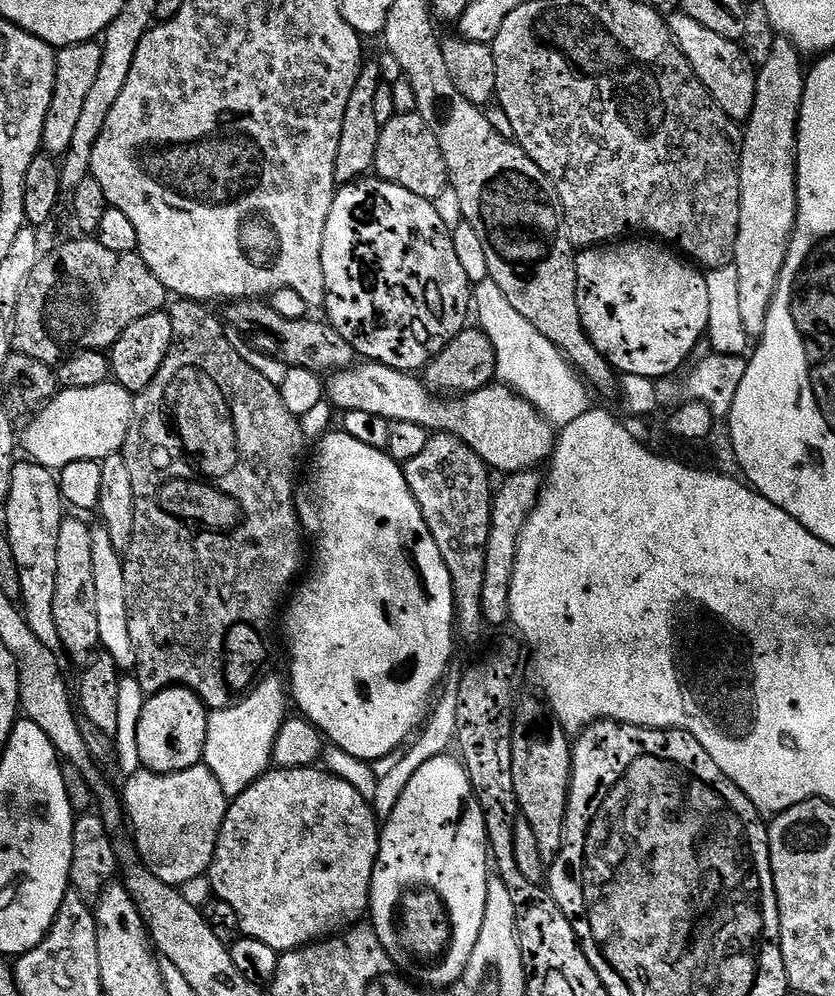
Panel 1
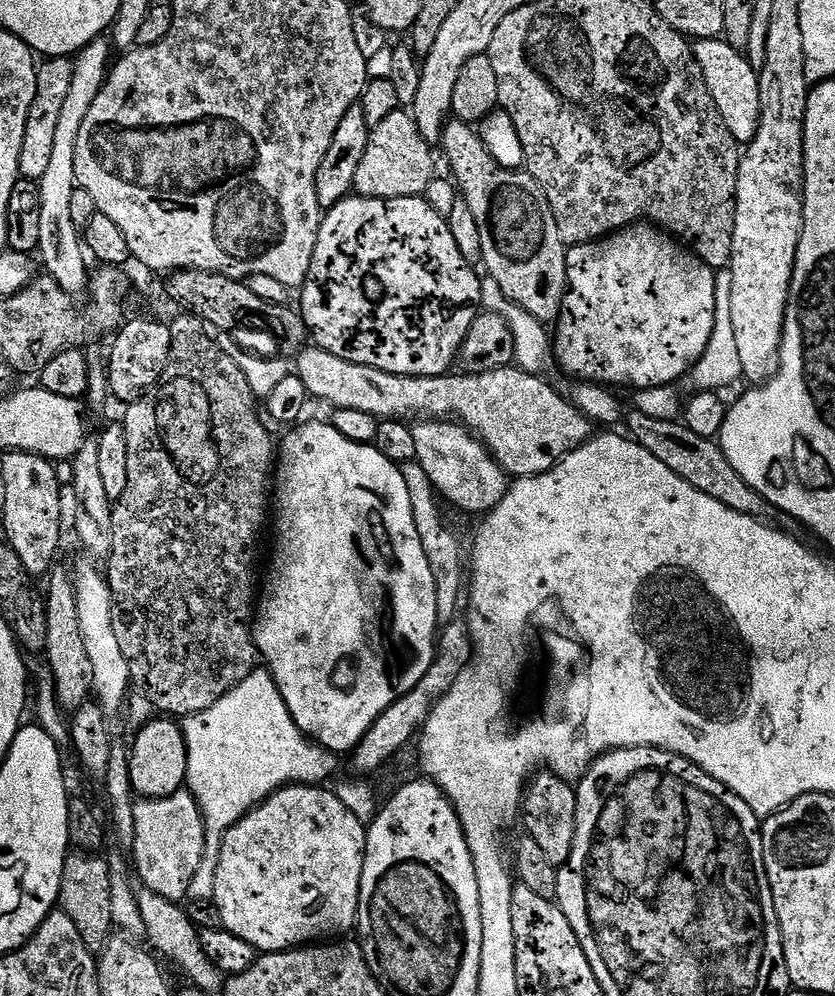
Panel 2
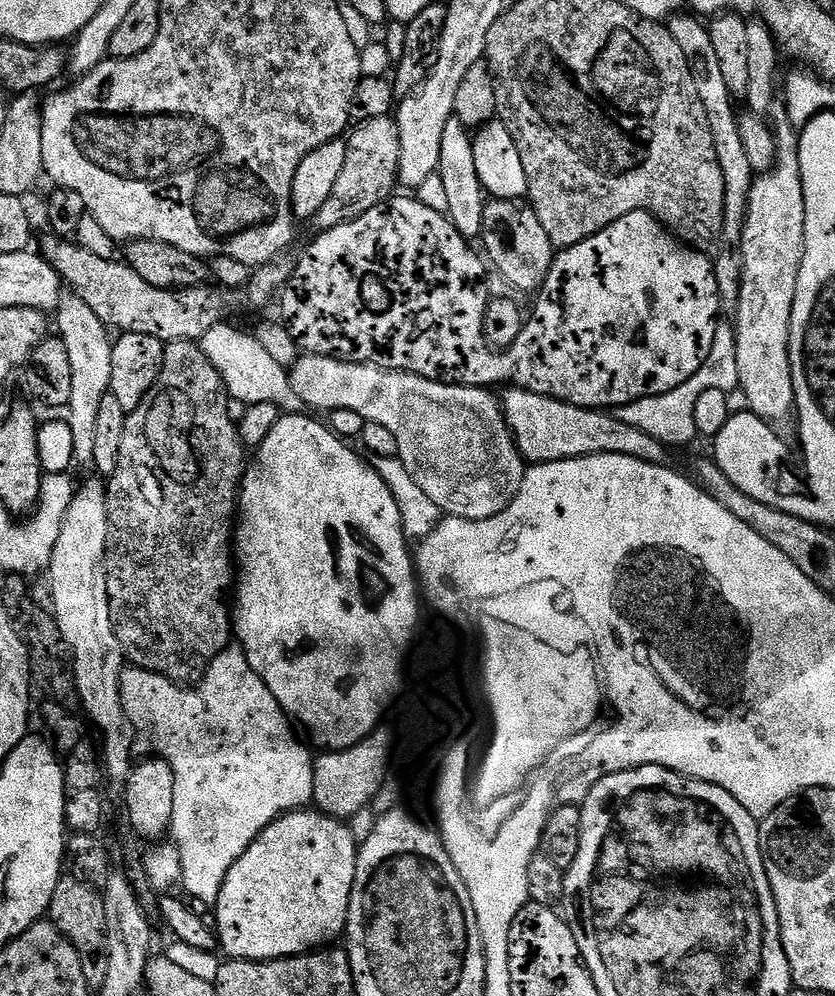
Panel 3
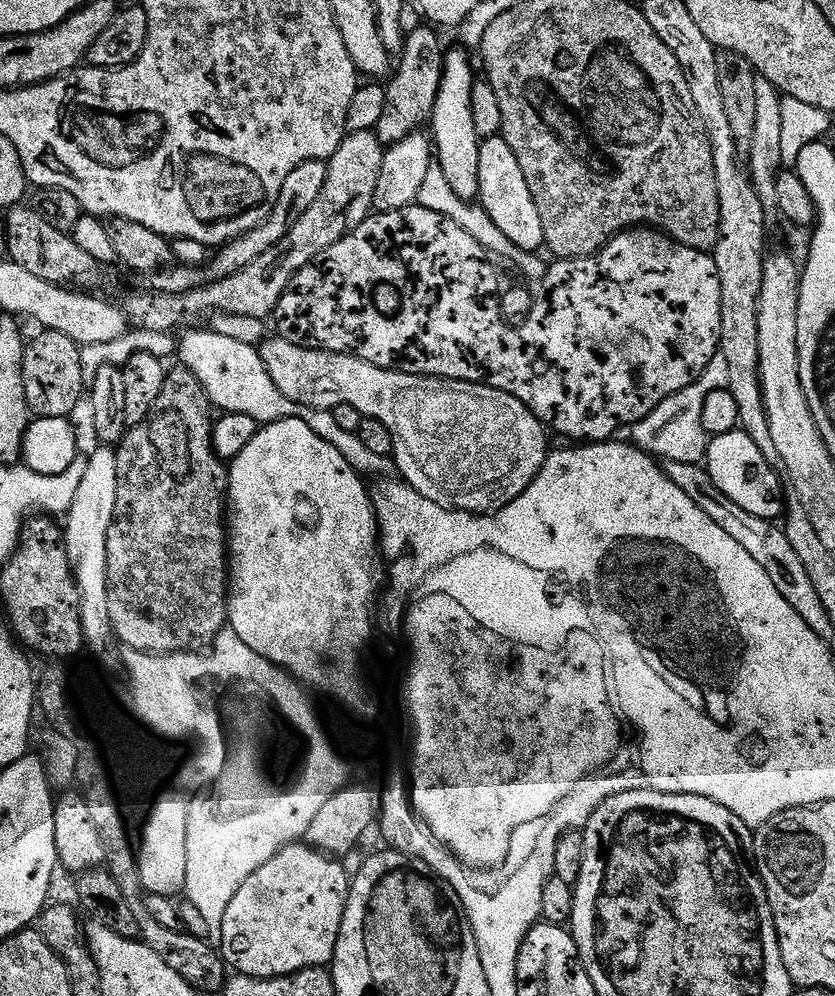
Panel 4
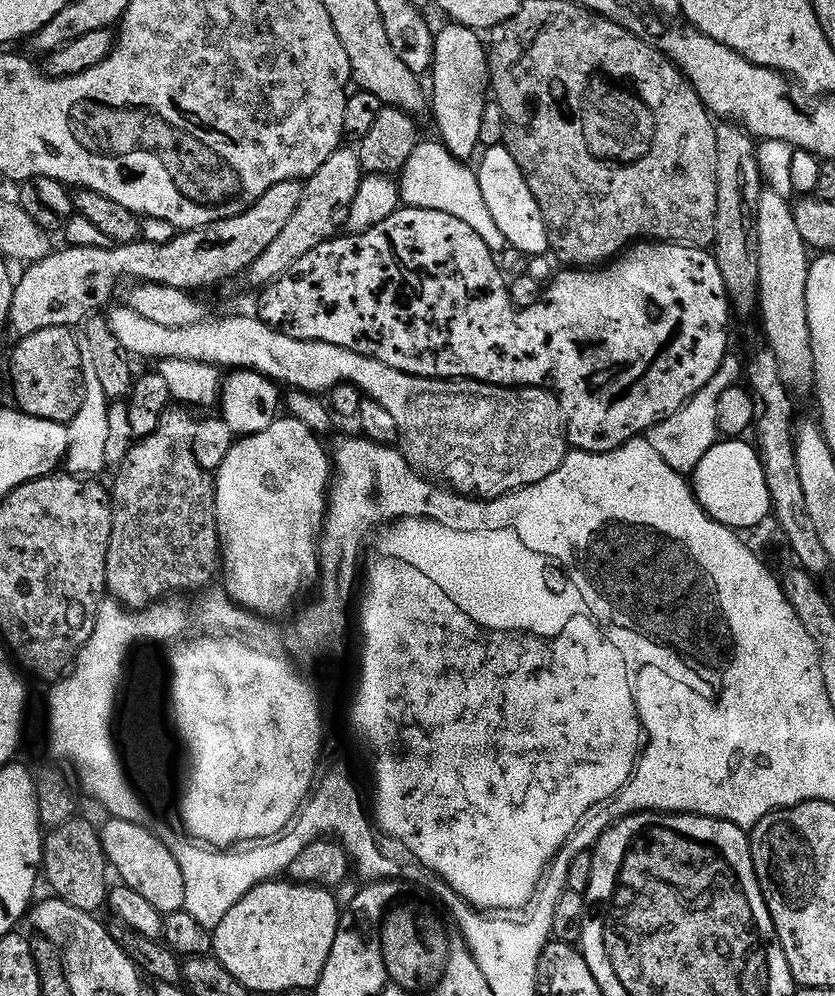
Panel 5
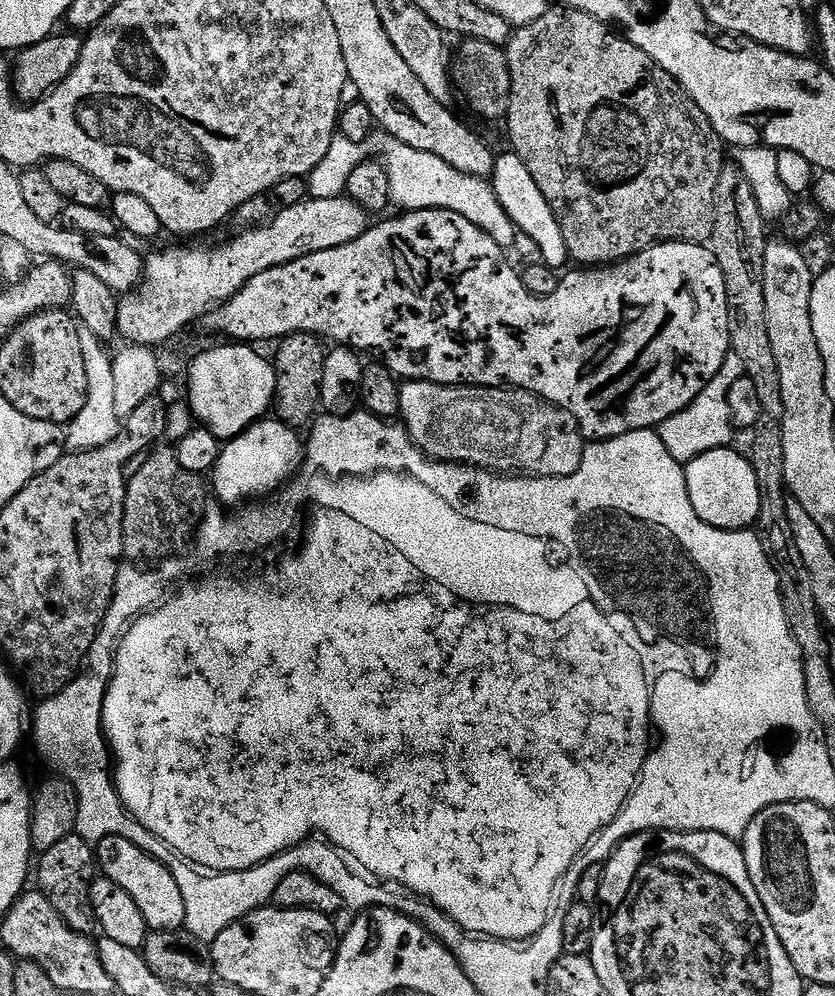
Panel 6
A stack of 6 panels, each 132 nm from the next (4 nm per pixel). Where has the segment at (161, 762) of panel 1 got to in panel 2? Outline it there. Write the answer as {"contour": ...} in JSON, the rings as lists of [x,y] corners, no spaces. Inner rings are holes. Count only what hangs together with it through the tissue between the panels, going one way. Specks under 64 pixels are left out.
{"contour":[[[153,718],[137,732],[140,733],[128,758],[133,793],[145,800],[157,800],[181,791],[188,779],[188,747],[183,727],[172,718]]]}

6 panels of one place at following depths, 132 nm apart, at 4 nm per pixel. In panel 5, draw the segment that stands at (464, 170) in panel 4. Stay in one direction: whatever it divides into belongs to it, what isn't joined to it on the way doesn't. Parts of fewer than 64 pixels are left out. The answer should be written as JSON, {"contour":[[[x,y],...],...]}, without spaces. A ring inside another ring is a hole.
{"contour":[[[451,22],[445,23],[445,28],[435,33],[436,41],[434,42],[434,62],[430,69],[430,77],[432,76],[432,88],[430,84],[430,116],[436,119],[436,128],[440,131],[438,135],[439,143],[443,144],[444,147],[450,150],[450,154],[456,160],[462,160],[465,162],[471,161],[471,156],[477,155],[478,149],[480,148],[480,135],[482,134],[482,110],[490,102],[490,81],[488,78],[488,49],[485,41],[482,39],[481,33],[474,31],[473,28],[467,28],[461,24],[454,24]]]}

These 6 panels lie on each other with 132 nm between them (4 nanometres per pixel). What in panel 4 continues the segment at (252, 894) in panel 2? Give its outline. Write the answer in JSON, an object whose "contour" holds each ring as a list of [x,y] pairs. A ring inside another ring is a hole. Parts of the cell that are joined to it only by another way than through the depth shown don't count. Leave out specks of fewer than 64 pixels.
{"contour":[[[304,842],[292,843],[282,848],[276,853],[274,858],[270,858],[266,863],[254,870],[246,882],[234,894],[230,906],[226,910],[226,918],[222,918],[222,926],[218,933],[218,951],[223,957],[225,964],[229,969],[235,970],[242,976],[253,976],[254,978],[278,978],[279,976],[292,976],[296,972],[301,972],[307,968],[322,968],[331,965],[336,947],[338,946],[338,934],[342,930],[342,918],[344,917],[344,908],[348,905],[348,889],[350,887],[350,872],[343,868],[341,861],[336,858],[329,858],[323,852],[316,851]]]}

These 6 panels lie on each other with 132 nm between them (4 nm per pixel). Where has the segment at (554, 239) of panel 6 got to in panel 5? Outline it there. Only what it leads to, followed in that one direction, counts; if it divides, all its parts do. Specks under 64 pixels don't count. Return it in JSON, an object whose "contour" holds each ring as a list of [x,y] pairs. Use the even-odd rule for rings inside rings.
{"contour":[[[500,145],[485,149],[481,158],[476,173],[482,189],[482,196],[486,201],[486,206],[489,207],[490,214],[493,215],[494,222],[498,225],[498,230],[501,230],[509,247],[516,248],[528,256],[548,254],[550,250],[549,234],[546,230],[545,219],[542,218],[541,207],[538,206],[534,194],[530,192],[525,175],[519,169],[514,156],[510,154],[507,147]]]}

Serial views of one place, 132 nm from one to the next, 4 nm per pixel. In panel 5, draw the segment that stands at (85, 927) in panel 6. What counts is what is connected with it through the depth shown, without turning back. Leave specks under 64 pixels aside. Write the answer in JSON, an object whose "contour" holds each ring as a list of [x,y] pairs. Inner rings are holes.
{"contour":[[[75,818],[60,827],[53,827],[44,842],[43,875],[48,875],[48,884],[59,899],[70,902],[78,910],[93,914],[109,903],[110,865],[108,855],[100,841],[100,828],[88,820]]]}

